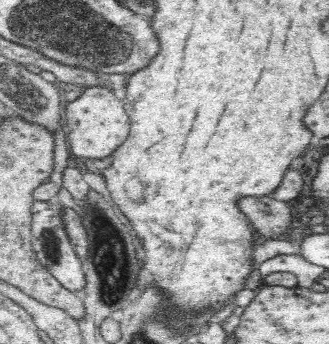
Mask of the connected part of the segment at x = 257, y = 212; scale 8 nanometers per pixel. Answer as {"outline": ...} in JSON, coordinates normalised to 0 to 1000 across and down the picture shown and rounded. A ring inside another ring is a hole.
{"outline":[[[821,570],[805,576],[739,573],[726,584],[733,613],[760,637],[769,672],[809,695],[842,695],[897,654],[875,590],[848,587]]]}

